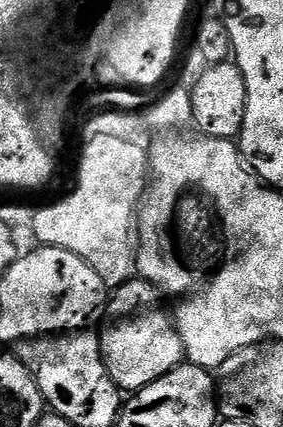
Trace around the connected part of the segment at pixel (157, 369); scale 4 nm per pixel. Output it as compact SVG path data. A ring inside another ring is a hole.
M134 277L108 296L107 306L103 311L103 326L100 328L101 355L105 359L105 368L122 392L142 391L147 385L159 381L159 377L182 366L185 359L185 346L177 332L177 324L173 322L168 310L161 311L157 295L159 296L158 288L153 284L148 283L144 277Z

